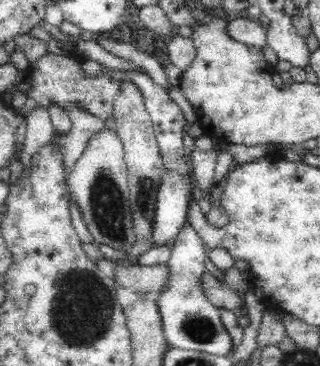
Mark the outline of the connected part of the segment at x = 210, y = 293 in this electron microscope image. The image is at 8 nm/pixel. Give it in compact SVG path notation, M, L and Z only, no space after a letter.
M209 271L203 273L203 277L199 279L199 287L211 305L215 305L217 309L227 309L227 311L233 311L235 315L241 315L241 311L245 307L243 295L235 293L227 283L219 281Z

